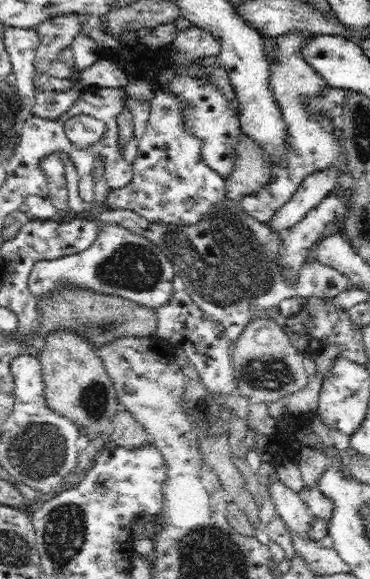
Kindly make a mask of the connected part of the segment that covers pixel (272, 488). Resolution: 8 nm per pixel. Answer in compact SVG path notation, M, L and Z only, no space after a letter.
M279 479L268 484L267 491L274 503L277 517L285 521L290 531L294 531L310 541L309 530L313 515L305 501L300 498L299 493L287 488Z

